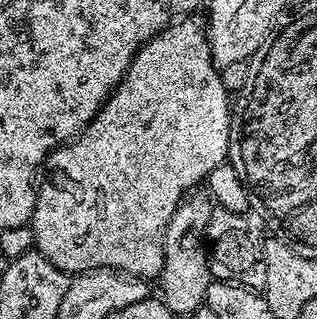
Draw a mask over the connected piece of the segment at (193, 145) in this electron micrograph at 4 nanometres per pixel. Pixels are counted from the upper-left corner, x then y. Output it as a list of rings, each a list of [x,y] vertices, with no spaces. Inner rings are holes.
[[[181,19],[176,23],[171,23],[162,29],[161,32],[156,33],[154,37],[149,40],[146,45],[141,46],[141,50],[136,53],[133,57],[133,61],[127,67],[125,72],[125,78],[117,84],[117,88],[114,89],[113,94],[105,100],[105,106],[101,108],[95,116],[93,116],[93,121],[86,129],[82,129],[80,134],[73,138],[72,141],[57,146],[52,153],[49,154],[43,169],[44,172],[49,172],[49,178],[45,182],[40,182],[39,188],[37,190],[37,202],[33,208],[33,220],[31,222],[31,228],[33,231],[33,244],[35,246],[36,252],[42,253],[46,259],[48,259],[57,269],[61,269],[66,275],[76,275],[79,273],[86,273],[92,269],[119,269],[123,273],[129,273],[133,277],[144,277],[146,279],[157,279],[160,278],[161,272],[163,271],[163,263],[165,262],[165,232],[167,227],[171,223],[171,215],[175,215],[175,211],[180,207],[181,202],[185,200],[187,194],[190,191],[196,190],[197,185],[204,182],[211,175],[211,171],[215,171],[215,167],[226,164],[227,158],[229,156],[229,119],[231,116],[231,94],[229,90],[223,87],[221,82],[221,75],[218,66],[213,64],[213,56],[211,55],[211,47],[209,46],[209,39],[207,36],[207,29],[204,24],[201,25],[197,21],[185,21],[189,19]]]

